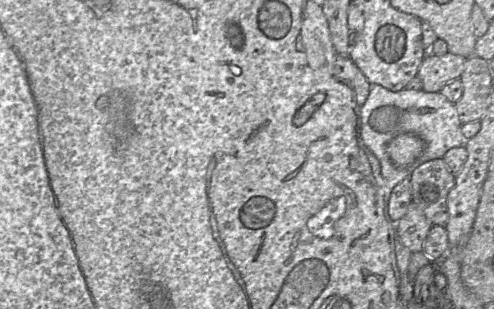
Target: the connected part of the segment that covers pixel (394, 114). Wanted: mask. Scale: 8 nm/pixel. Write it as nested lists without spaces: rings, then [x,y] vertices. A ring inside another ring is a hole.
[[[371,84],[368,98],[360,107],[360,119],[362,140],[381,165],[384,180],[384,206],[387,204],[387,209],[393,188],[409,178],[413,167],[429,160],[443,158],[451,148],[466,147],[469,140],[462,133],[462,123],[459,120],[455,103],[450,102],[440,92],[406,89],[391,91],[381,85]],[[405,133],[421,138],[425,143],[425,148],[412,167],[399,168],[390,160],[386,147],[394,137]]]

